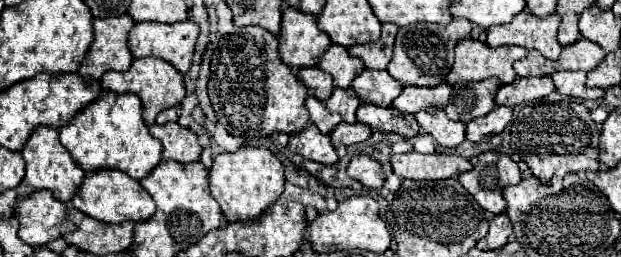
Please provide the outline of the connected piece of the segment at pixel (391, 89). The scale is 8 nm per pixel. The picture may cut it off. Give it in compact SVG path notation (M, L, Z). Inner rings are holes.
M364 69L360 77L352 81L352 89L362 103L372 103L378 107L390 107L392 101L400 95L402 85L388 75L388 71Z

